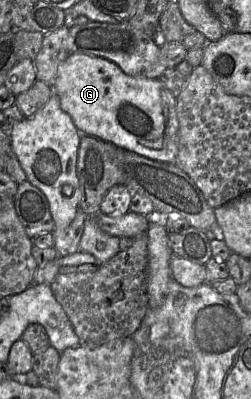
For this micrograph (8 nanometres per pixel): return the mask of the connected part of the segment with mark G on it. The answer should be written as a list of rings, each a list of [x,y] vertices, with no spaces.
[[[70,53],[59,65],[52,88],[60,99],[62,110],[68,113],[75,126],[87,135],[149,159],[174,164],[178,154],[177,97],[158,79],[128,75],[115,63],[101,57]]]

